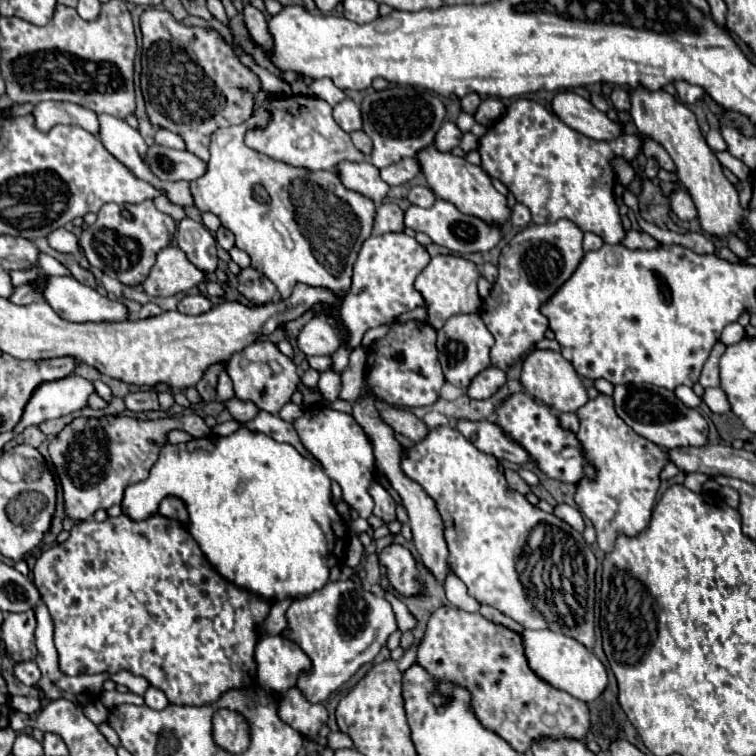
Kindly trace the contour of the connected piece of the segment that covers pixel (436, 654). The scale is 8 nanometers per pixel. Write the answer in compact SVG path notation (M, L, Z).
M457 607L437 609L425 629L425 635L417 647L417 659L435 683L451 683L463 687L471 695L471 709L475 711L479 723L505 739L515 751L527 753L535 739L585 739L589 731L589 709L585 701L575 699L573 695L551 687L547 681L537 677L527 663L523 637L499 623L485 619L481 613L467 613Z

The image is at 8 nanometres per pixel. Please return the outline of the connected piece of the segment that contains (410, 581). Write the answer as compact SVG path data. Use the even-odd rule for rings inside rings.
M395 543L385 547L379 553L379 565L383 565L387 569L389 583L399 595L409 597L419 591L419 585L415 579L415 575L417 575L415 559L405 547L395 545Z

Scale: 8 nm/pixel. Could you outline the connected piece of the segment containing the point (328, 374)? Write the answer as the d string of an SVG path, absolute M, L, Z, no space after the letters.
M325 371L319 377L319 393L323 397L323 403L333 403L339 399L341 391L341 375L337 371Z

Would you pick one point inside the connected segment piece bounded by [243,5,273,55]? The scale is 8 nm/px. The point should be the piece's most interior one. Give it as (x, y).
(254, 19)

